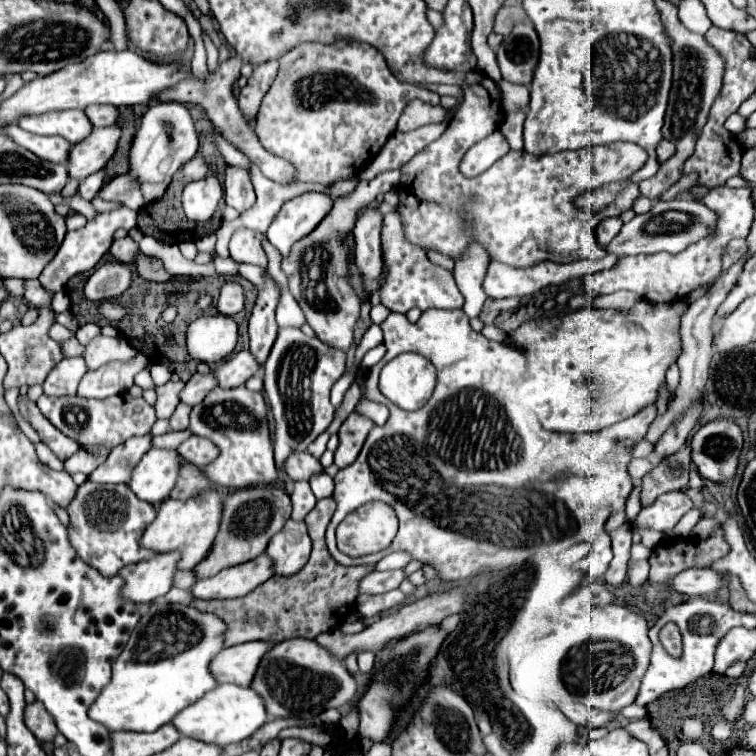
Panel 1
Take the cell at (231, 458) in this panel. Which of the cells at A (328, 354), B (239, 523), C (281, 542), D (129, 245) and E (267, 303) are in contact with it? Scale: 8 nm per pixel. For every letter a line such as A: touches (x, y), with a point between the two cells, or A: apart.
A: touches (273, 455)
B: touches (252, 486)
C: apart
D: apart
E: touches (254, 358)

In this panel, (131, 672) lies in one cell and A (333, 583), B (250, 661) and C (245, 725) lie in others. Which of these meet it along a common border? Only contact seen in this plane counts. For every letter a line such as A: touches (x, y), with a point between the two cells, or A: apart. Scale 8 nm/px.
A: touches (217, 616)
B: touches (210, 666)
C: touches (194, 702)

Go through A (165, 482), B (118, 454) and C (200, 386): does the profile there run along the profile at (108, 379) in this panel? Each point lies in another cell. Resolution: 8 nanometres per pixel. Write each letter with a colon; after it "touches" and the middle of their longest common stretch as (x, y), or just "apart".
A: apart
B: apart
C: apart

